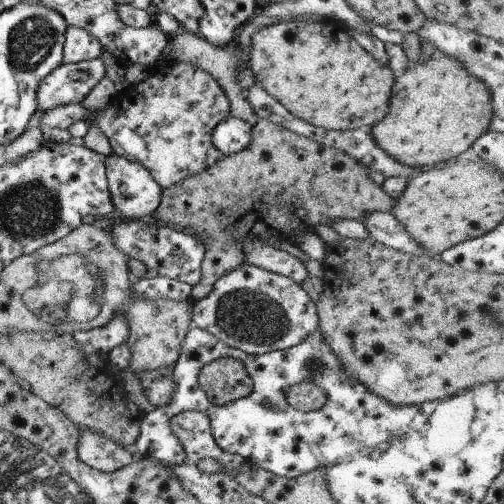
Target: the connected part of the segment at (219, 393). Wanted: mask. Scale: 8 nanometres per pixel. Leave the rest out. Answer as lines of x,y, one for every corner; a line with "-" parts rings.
220,357
198,373
198,386
206,400
213,405
226,403
248,396
252,381
243,364
230,357

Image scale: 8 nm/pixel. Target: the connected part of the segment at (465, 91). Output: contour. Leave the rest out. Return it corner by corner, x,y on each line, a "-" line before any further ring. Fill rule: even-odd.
436,53
427,62
415,63
413,68
407,68
399,77
394,78
388,99
388,112
367,130
373,143
398,164
413,169
423,166
432,168
454,160
467,148
472,147
473,142
488,131
492,117
487,88
467,74
453,58

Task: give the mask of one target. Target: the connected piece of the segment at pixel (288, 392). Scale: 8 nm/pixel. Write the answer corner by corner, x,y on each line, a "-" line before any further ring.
311,380
285,386
281,390
281,394
283,394
285,402
301,414
316,412
319,408
323,408
323,404
327,402
327,394
317,384
313,384

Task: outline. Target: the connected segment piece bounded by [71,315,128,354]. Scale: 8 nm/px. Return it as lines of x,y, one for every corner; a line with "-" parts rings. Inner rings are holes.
122,315
115,316
103,327
71,334
73,341
93,352
108,354
113,348
126,342
128,329

